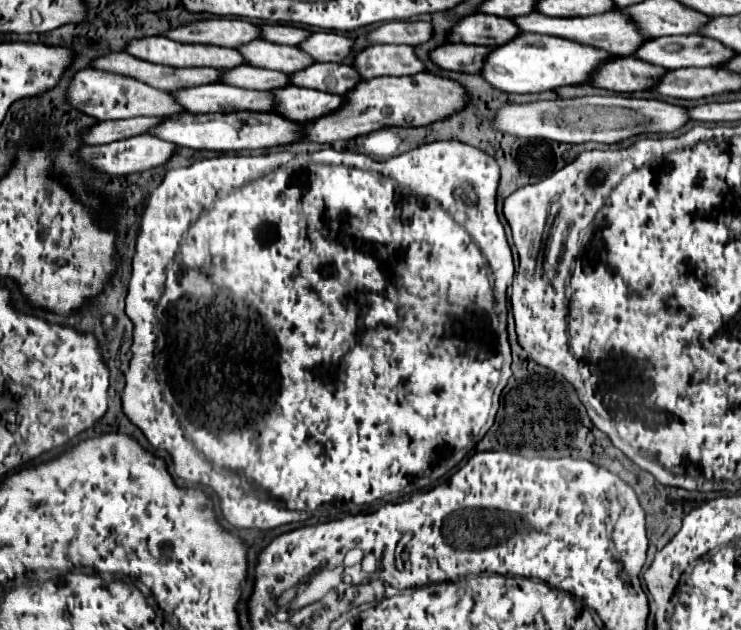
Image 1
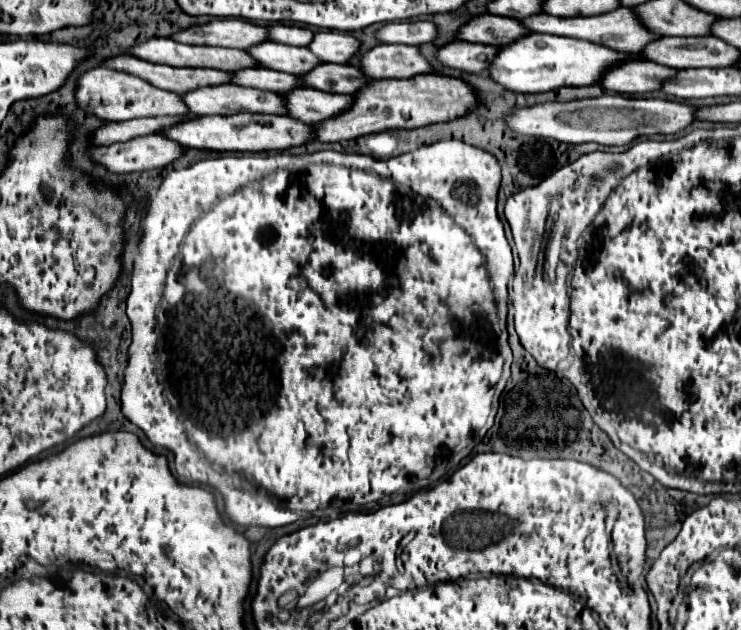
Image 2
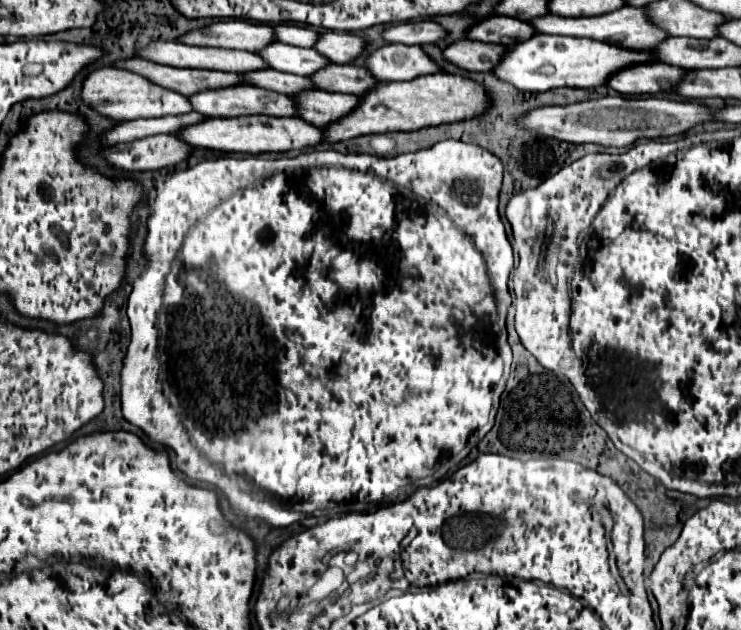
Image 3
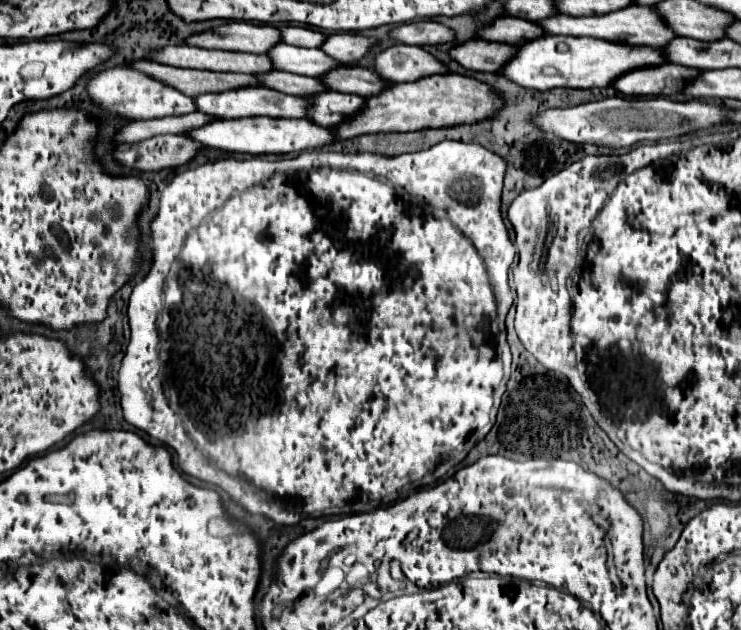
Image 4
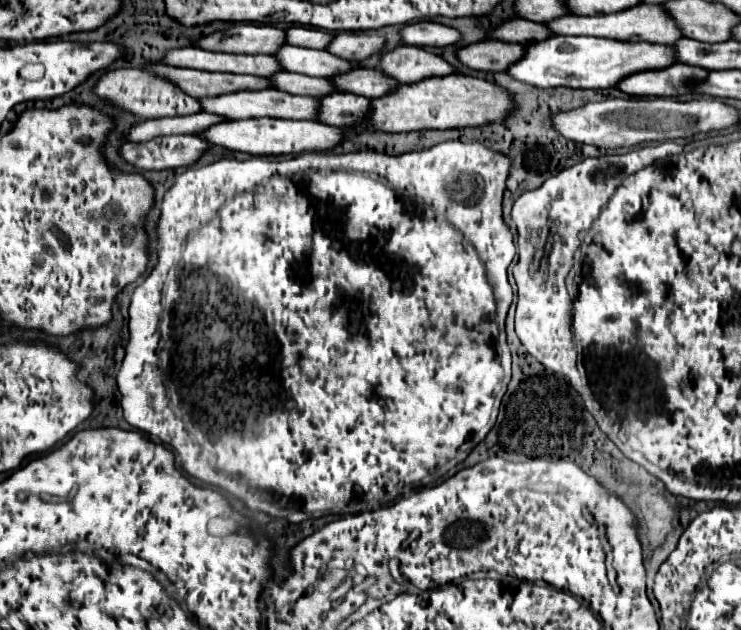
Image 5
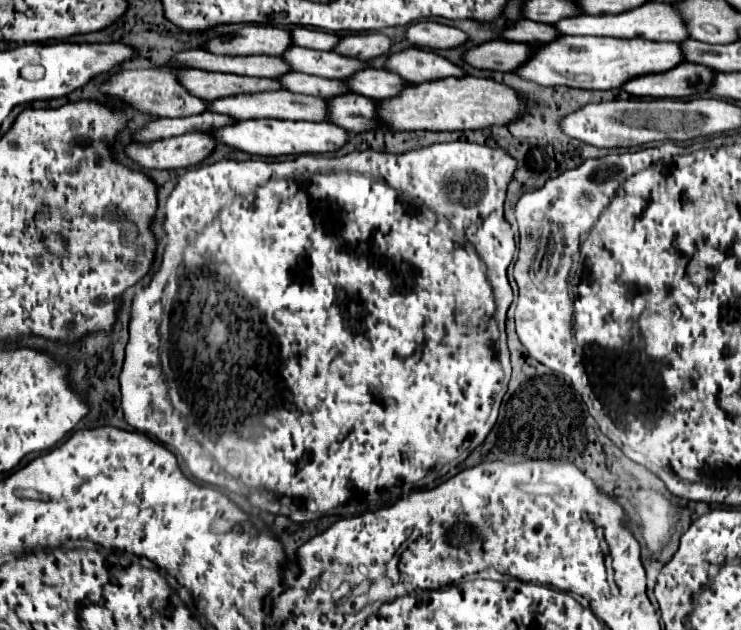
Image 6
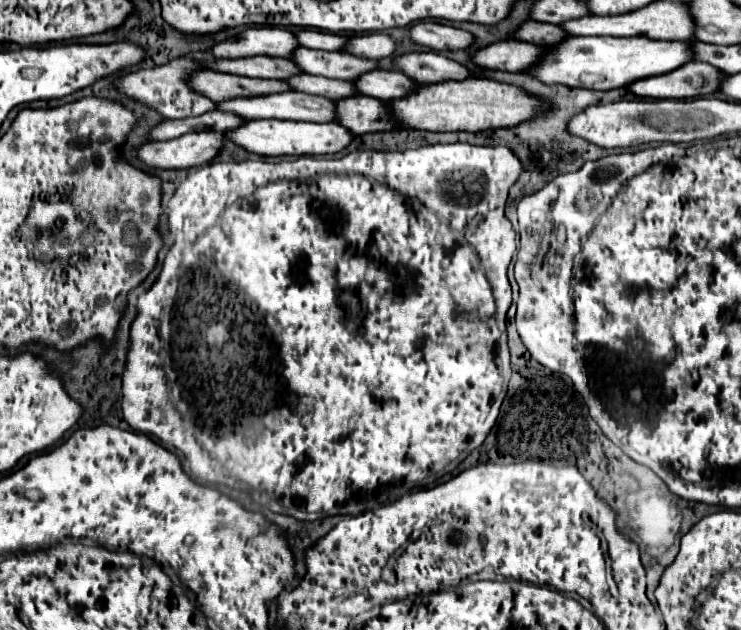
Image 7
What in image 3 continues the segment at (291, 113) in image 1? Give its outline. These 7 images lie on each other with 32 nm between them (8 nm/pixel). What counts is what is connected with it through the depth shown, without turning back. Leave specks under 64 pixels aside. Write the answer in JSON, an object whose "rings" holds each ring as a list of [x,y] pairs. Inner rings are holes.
{"rings":[[[310,90],[294,98],[300,108],[300,118],[320,128],[348,116],[348,112],[352,112],[352,108],[356,108],[360,102],[360,98],[354,94],[336,94],[324,90]]]}

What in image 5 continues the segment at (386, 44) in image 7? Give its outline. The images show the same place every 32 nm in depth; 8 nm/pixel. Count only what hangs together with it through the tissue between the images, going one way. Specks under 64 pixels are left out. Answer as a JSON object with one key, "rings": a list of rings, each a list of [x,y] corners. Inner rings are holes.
{"rings":[[[336,34],[332,44],[328,46],[330,54],[336,54],[340,58],[362,62],[370,58],[372,54],[380,54],[386,46],[386,38],[378,34]]]}

